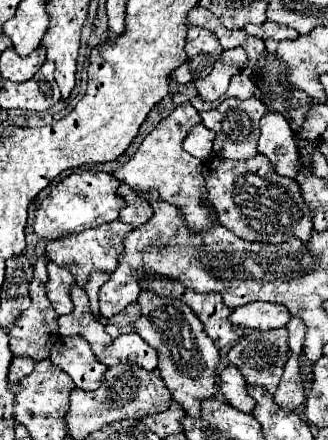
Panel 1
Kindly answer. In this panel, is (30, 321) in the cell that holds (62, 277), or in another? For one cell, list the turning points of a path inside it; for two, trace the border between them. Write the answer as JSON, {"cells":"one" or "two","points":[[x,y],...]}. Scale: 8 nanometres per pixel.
{"cells":"two","points":[[49,260],[47,264],[48,282],[46,283],[46,291],[54,311],[59,316]]}

